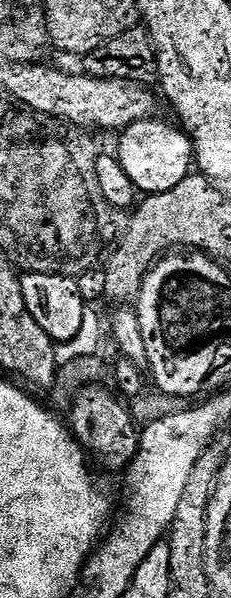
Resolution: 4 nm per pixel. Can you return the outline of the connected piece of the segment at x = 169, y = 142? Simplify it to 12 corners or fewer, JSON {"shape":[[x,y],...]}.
{"shape":[[151,117],[125,128],[118,164],[146,195],[192,174],[185,130]]}

